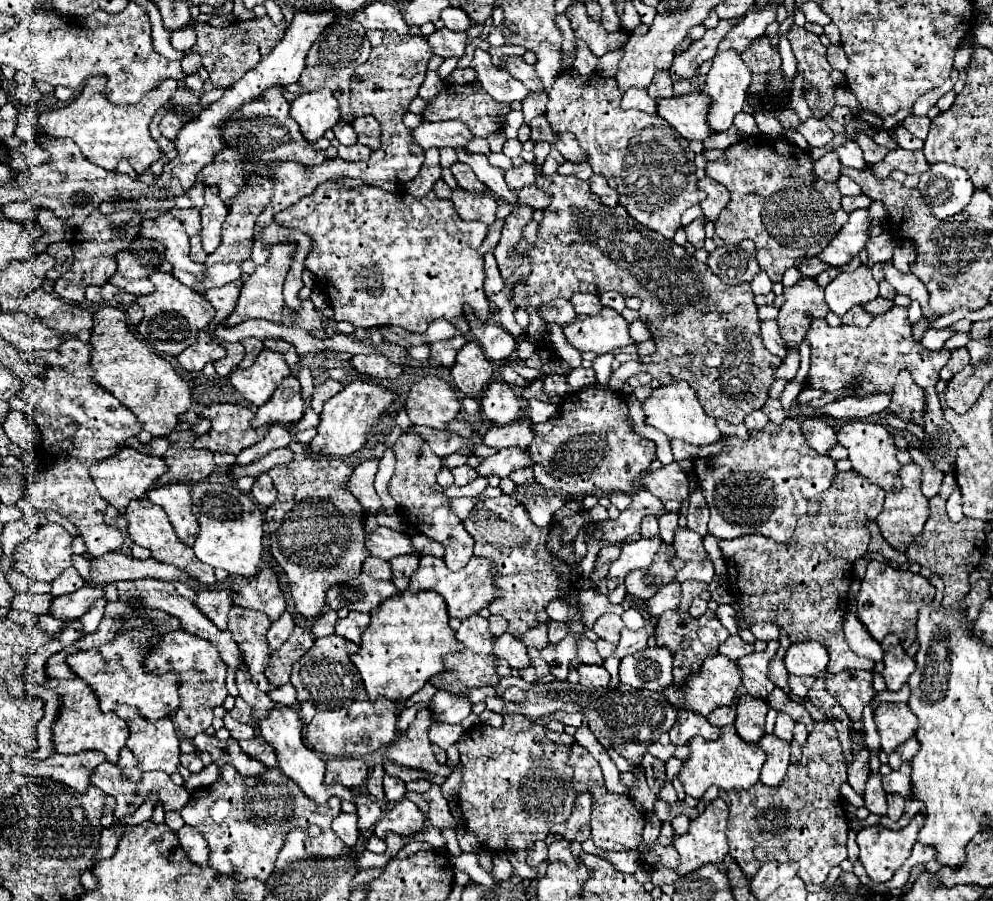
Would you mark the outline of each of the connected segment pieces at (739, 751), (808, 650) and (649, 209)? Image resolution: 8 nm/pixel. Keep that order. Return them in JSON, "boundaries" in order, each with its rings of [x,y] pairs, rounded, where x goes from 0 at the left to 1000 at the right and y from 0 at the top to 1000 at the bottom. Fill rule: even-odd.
{"boundaries":[[[[729,805],[725,809],[725,818],[717,825],[709,822],[707,818],[699,818],[695,825],[695,838],[687,849],[685,865],[689,871],[691,882],[705,887],[709,878],[717,871],[735,878],[735,876],[755,876],[765,865],[765,853],[771,845],[771,836],[761,825],[751,825],[741,814],[739,805]]],[[[810,711],[810,714],[798,714],[790,729],[792,743],[796,749],[828,749],[832,747],[834,738],[834,725],[832,720],[822,711]]],[[[578,77],[566,79],[556,99],[552,101],[552,117],[550,117],[550,132],[558,148],[578,148],[584,156],[584,163],[592,172],[592,181],[596,183],[598,192],[604,192],[610,196],[612,205],[622,212],[624,228],[630,230],[630,234],[649,252],[665,259],[671,265],[677,265],[679,259],[687,252],[685,241],[691,232],[705,228],[705,223],[711,219],[701,203],[701,185],[699,185],[699,170],[693,163],[693,156],[683,152],[671,134],[663,128],[651,128],[642,121],[628,123],[624,119],[626,101],[622,99],[622,92],[618,85],[606,85],[604,81],[584,83]]]]}

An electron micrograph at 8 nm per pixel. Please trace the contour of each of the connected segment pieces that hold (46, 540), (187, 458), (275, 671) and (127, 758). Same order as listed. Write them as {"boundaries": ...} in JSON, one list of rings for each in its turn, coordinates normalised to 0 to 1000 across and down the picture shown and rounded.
{"boundaries":[[[[48,580],[42,583],[32,596],[24,598],[22,603],[16,605],[16,614],[14,614],[14,629],[22,636],[26,636],[30,643],[36,645],[54,645],[64,632],[73,629],[73,612],[70,612],[70,603],[73,603],[73,594],[56,580]]],[[[177,476],[169,483],[171,498],[167,501],[165,509],[169,523],[161,529],[163,536],[193,536],[207,532],[216,521],[216,505],[207,498],[195,498],[197,483],[189,476]]],[[[298,696],[296,703],[290,707],[290,711],[272,729],[268,740],[268,754],[278,762],[288,760],[292,754],[294,738],[314,718],[314,714],[316,707],[304,696]]],[[[125,829],[125,831],[123,831],[123,836],[121,836],[119,851],[123,851],[123,853],[125,853],[125,858],[127,858],[131,865],[141,867],[141,865],[143,865],[143,853],[141,853],[137,847],[139,847],[139,845],[137,845],[137,840],[133,838],[133,834],[131,834],[129,829]]]]}

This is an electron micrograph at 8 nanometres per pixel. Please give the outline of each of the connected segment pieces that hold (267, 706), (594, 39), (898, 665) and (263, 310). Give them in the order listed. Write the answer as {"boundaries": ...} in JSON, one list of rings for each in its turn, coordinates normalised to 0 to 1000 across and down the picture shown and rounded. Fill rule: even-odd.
{"boundaries":[[[[246,740],[238,747],[238,760],[240,760],[242,774],[254,787],[254,794],[252,796],[256,800],[262,800],[262,798],[266,798],[266,796],[272,794],[272,787],[276,787],[276,778],[266,767],[262,767],[258,760],[254,760],[252,749],[250,749],[250,745]]],[[[588,3],[582,6],[574,6],[574,10],[570,12],[578,37],[582,43],[590,46],[594,57],[598,57],[602,63],[606,63],[612,57],[620,57],[622,52],[626,52],[630,48],[630,34],[624,32],[622,37],[612,37],[604,23],[598,23],[592,14]]],[[[894,705],[888,714],[890,720],[890,756],[894,767],[906,767],[922,743],[922,734],[908,720],[902,705]]],[[[298,270],[274,272],[270,290],[266,294],[258,296],[258,301],[246,310],[246,319],[242,323],[238,343],[230,352],[230,361],[240,361],[240,358],[250,356],[250,354],[268,354],[268,356],[284,361],[284,343],[286,343],[284,316],[286,316],[286,310],[288,310],[292,296],[294,296],[296,281],[298,281]]]]}

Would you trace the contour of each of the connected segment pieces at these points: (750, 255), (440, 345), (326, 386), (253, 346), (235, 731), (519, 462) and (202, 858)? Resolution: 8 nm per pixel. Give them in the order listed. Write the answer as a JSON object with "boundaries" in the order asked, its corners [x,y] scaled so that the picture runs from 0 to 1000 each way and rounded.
{"boundaries":[[[[753,265],[741,272],[729,272],[719,276],[711,294],[731,316],[757,312],[765,303],[765,294],[761,290],[761,274]]],[[[465,372],[455,374],[451,378],[441,378],[433,383],[433,396],[437,401],[441,401],[447,407],[455,407],[459,401],[459,392],[465,387],[465,383],[469,381],[469,376]]],[[[326,423],[326,425],[318,427],[318,430],[316,430],[316,438],[314,438],[314,454],[322,461],[326,447],[328,447],[332,441],[336,441],[340,434],[344,434],[344,430],[346,430],[346,427],[342,427],[340,423]]],[[[252,374],[252,376],[248,376],[248,378],[242,378],[242,381],[244,381],[246,387],[248,387],[248,394],[246,394],[242,407],[252,407],[252,405],[258,401],[258,396],[262,394],[262,390],[266,387],[266,383],[264,383],[260,376],[256,376],[256,374]]],[[[232,791],[226,794],[226,807],[232,811],[234,820],[238,820],[238,822],[244,822],[244,820],[252,820],[252,818],[256,818],[256,809],[254,809],[254,805],[250,805],[250,802],[242,802],[242,800],[236,800],[236,798],[232,796]]],[[[506,498],[493,507],[489,507],[481,518],[479,518],[479,525],[483,529],[495,529],[495,527],[502,527],[504,532],[506,529],[512,529],[516,523],[524,521],[524,518],[534,518],[538,516],[538,512],[534,509],[532,503],[528,503],[526,498]]],[[[185,916],[177,927],[181,933],[181,940],[189,947],[191,956],[197,958],[199,962],[207,962],[211,953],[211,940],[205,933],[205,929],[199,922],[195,922],[191,916]]]]}

